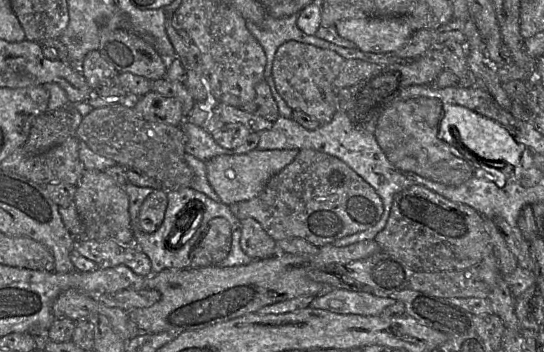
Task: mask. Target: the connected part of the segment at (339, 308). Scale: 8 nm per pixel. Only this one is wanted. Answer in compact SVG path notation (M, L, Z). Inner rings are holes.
M326 287L320 296L311 301L309 307L338 314L379 316L386 307L395 302L390 297L379 297L363 291Z

